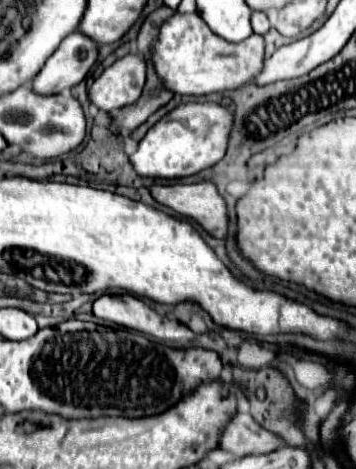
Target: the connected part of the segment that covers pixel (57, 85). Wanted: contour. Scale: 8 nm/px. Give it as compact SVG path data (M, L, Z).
M80 31L70 33L34 77L34 91L40 95L56 95L78 85L88 75L96 59L98 43L92 43L92 39L80 35Z

